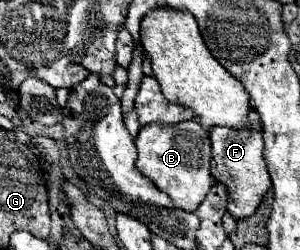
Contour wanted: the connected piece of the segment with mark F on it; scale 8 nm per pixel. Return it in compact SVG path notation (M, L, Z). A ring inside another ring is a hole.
M251 112L251 128L249 130L229 130L229 128L213 128L211 130L211 172L213 178L223 182L229 190L229 206L227 210L231 212L231 216L239 218L247 218L251 216L257 206L261 204L265 192L269 190L271 182L269 182L269 172L265 166L265 158L263 158L263 138L261 138L261 122L259 122L259 114Z

